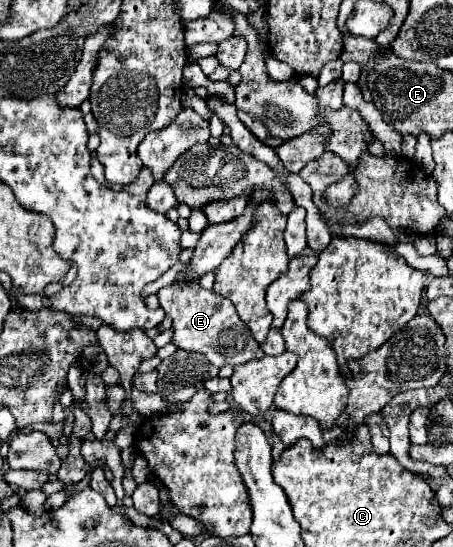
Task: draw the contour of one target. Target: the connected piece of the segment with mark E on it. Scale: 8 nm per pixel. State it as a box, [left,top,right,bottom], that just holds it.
[159,282,265,366]

